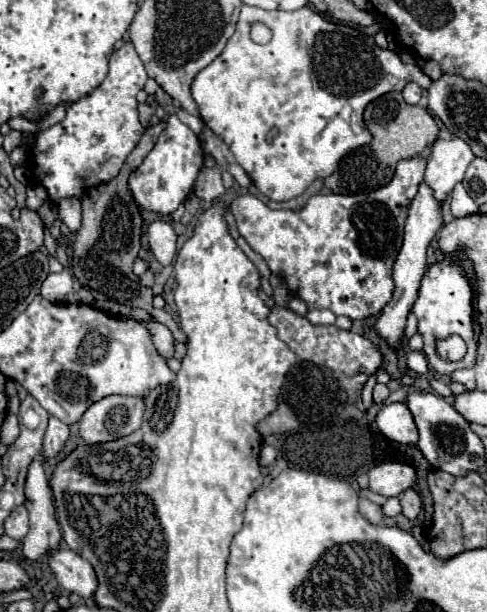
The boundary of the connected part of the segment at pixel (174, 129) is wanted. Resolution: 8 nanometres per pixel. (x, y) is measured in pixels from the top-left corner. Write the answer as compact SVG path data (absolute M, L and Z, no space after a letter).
M176 114L168 116L166 122L168 126L158 136L154 148L144 158L144 162L130 175L128 182L134 202L144 210L150 210L162 216L172 214L186 200L204 164L204 152L197 135L184 122L180 122Z

